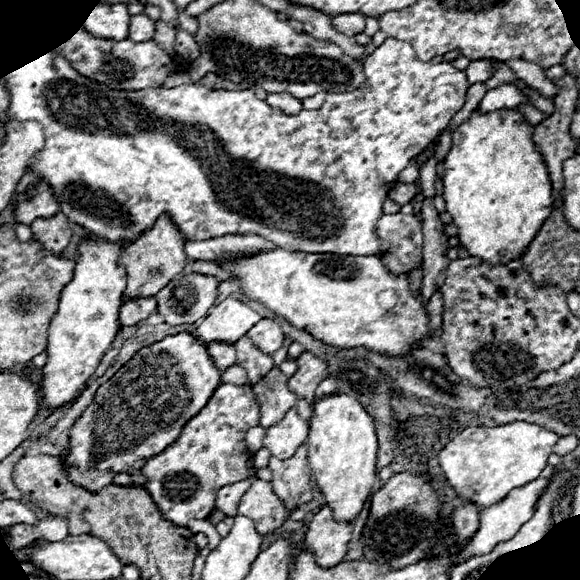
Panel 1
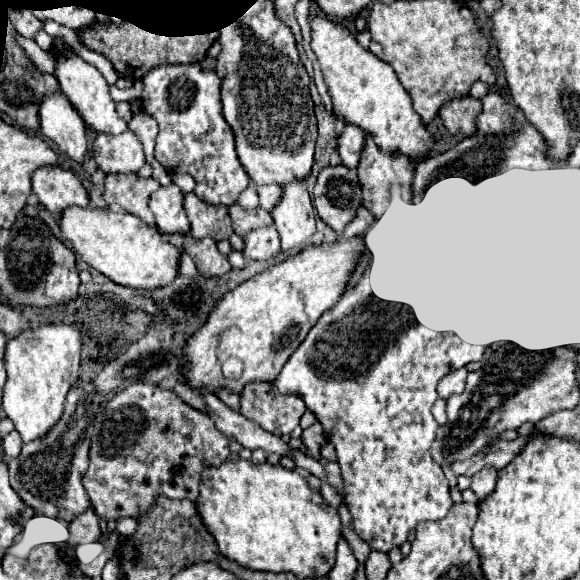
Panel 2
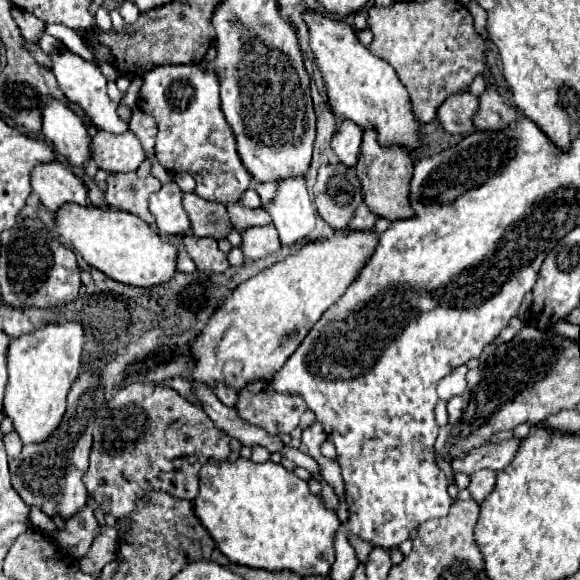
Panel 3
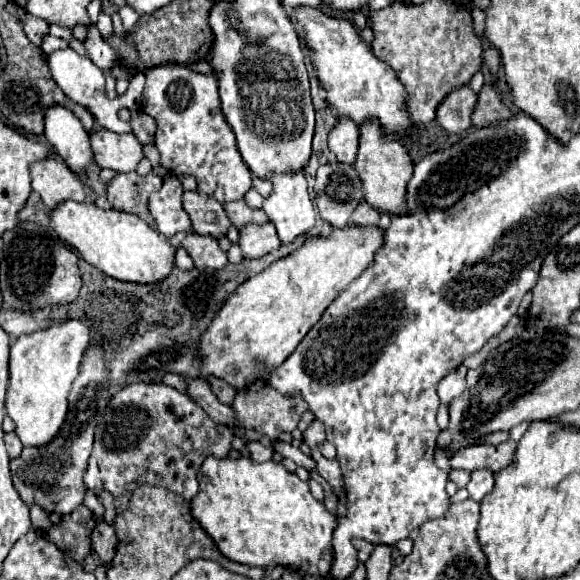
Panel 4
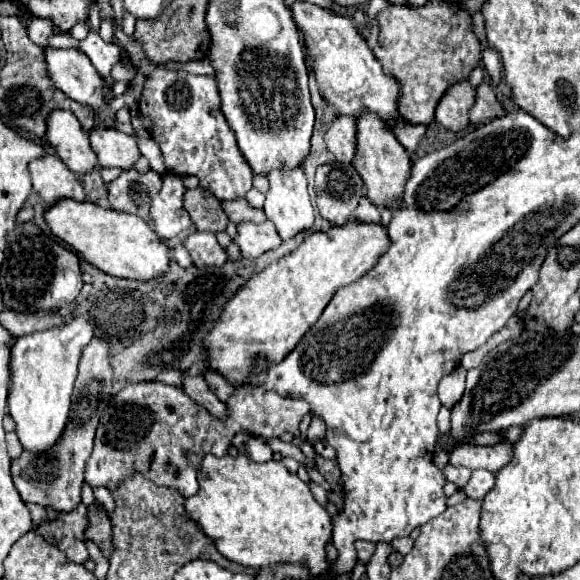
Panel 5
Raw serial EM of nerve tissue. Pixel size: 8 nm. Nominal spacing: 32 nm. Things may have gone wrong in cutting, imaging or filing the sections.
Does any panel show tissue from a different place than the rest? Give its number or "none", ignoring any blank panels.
none

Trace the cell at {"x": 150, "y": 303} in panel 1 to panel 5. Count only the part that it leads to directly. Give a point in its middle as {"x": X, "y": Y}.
{"x": 341, "y": 138}

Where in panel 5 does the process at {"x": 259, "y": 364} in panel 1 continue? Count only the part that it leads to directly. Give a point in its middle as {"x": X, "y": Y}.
{"x": 239, "y": 212}

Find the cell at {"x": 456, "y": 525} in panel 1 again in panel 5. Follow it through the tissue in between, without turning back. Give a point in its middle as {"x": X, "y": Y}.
{"x": 19, "y": 325}

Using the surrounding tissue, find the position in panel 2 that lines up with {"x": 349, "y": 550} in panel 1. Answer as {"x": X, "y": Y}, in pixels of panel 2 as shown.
{"x": 38, "y": 204}

